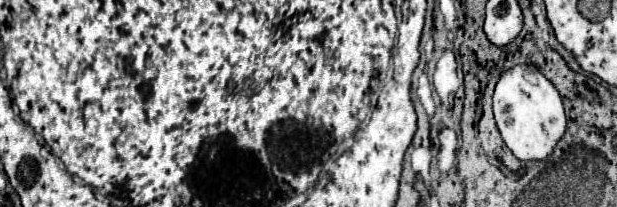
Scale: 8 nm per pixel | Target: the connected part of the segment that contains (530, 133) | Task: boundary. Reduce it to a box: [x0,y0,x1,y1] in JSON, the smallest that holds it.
[493,66,567,162]

